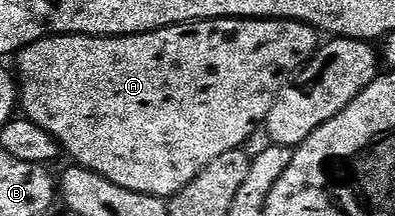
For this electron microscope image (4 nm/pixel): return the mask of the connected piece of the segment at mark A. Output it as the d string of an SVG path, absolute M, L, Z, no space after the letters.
M197 19L195 23L177 23L171 27L162 27L159 31L146 31L142 35L117 37L49 34L45 39L23 47L17 56L16 86L20 92L20 111L25 118L31 119L33 123L40 125L40 129L49 133L57 141L59 148L74 158L71 160L77 166L87 167L92 173L124 189L169 200L170 196L184 189L184 185L193 181L208 165L212 165L216 157L247 146L245 143L253 137L254 130L257 127L259 130L265 124L282 88L309 63L319 46L319 32L309 23L295 19Z

